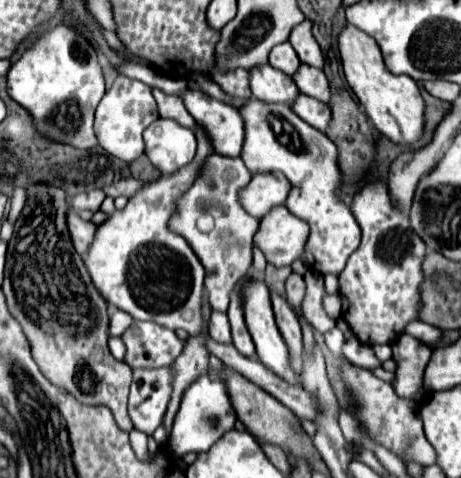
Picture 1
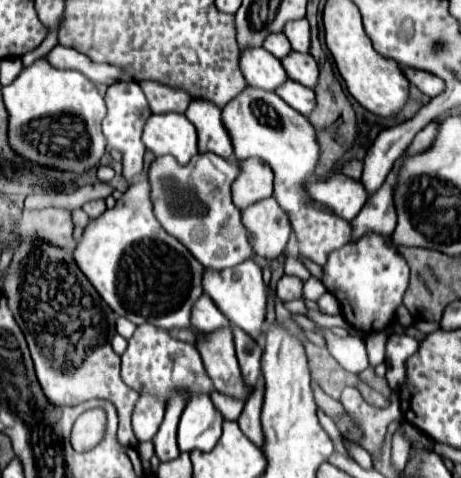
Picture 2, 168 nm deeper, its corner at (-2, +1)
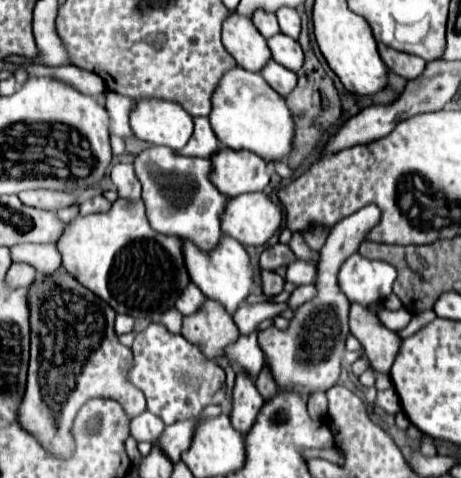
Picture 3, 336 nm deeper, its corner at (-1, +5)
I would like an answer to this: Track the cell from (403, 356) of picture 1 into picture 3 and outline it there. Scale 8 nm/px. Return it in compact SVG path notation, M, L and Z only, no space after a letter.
M356 303L350 307L350 331L364 347L372 369L388 375L400 351L402 337L386 329L374 311L366 311L366 307L358 307Z

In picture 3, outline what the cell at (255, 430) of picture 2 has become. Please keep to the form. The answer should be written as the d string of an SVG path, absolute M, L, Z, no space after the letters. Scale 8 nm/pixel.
M256 333L242 335L240 341L230 347L230 359L234 359L240 367L246 367L246 371L256 377L264 365L264 353L256 343Z

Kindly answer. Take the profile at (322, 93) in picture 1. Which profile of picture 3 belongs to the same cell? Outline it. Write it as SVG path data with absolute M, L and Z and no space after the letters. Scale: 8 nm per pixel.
M274 35L274 39L268 39L270 51L272 51L272 59L276 63L280 63L282 67L290 69L290 71L298 71L304 65L304 53L302 47L298 45L298 41L290 39L288 35Z

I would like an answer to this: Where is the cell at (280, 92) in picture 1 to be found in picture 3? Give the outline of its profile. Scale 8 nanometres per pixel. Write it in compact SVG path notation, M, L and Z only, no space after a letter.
M232 13L222 27L222 43L236 63L246 71L260 73L262 67L272 59L270 47L254 23L236 13Z

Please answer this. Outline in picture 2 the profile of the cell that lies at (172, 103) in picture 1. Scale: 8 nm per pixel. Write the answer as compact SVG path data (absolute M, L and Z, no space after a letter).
M141 83L149 107L153 113L167 113L167 111L175 111L175 113L185 113L187 105L189 105L189 95L185 91L175 91L171 87L159 85L159 83Z

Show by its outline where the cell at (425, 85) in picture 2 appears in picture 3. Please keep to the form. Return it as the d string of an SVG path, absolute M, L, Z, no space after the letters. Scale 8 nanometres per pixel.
M382 43L378 45L378 49L380 49L380 57L388 65L388 69L398 73L398 75L402 75L408 81L420 77L424 73L424 69L426 69L426 61L416 57L416 55L394 51L394 49L390 49L390 47L382 45Z

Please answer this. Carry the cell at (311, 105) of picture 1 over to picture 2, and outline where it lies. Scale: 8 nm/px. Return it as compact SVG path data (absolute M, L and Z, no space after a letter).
M287 79L287 83L283 83L283 87L279 87L277 95L285 103L289 103L295 111L299 111L301 115L309 115L311 109L315 107L315 93L313 93L313 89L307 89L301 83L295 83L293 79Z

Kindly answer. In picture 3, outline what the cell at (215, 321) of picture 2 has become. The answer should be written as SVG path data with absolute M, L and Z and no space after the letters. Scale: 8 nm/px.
M190 283L190 287L186 287L186 291L182 291L182 299L178 301L178 311L182 315L194 315L196 311L200 311L200 307L206 303L206 295L194 285Z

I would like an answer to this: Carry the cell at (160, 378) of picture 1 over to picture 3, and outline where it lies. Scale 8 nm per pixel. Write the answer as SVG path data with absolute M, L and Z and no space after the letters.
M144 411L142 415L138 415L130 421L130 435L136 441L154 443L154 439L158 439L162 435L162 431L164 431L162 419L158 419L158 415L154 415L150 411Z

